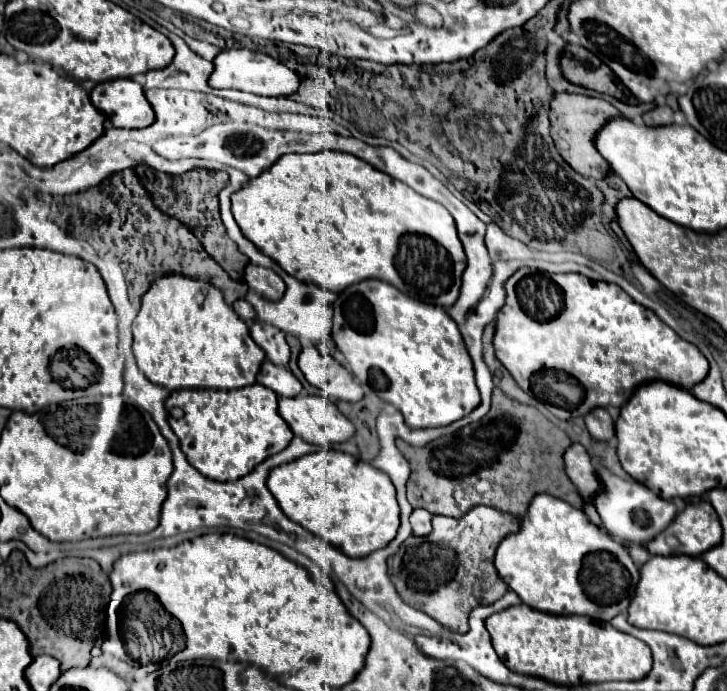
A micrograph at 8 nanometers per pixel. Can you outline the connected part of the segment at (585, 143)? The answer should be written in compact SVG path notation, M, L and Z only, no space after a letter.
M560 92L560 94L554 94L554 98L550 100L548 118L550 118L550 134L556 144L556 150L582 176L604 178L610 170L606 160L602 156L598 156L598 152L594 148L594 136L606 124L606 120L610 116L618 116L618 110L600 98L588 98L588 96Z

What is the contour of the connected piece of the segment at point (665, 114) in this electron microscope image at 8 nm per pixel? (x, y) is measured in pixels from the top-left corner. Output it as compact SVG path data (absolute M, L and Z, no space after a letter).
M656 106L650 112L646 112L642 116L642 120L648 126L664 126L664 124L672 122L672 110L668 106Z

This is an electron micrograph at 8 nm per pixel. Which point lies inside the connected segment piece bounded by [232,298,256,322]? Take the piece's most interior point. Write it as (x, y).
(242, 308)

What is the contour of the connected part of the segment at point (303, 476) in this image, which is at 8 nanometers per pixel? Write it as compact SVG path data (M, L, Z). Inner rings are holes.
M326 448L310 452L276 466L268 474L266 486L290 520L322 536L346 556L362 558L384 548L396 536L400 508L390 476L352 454Z

